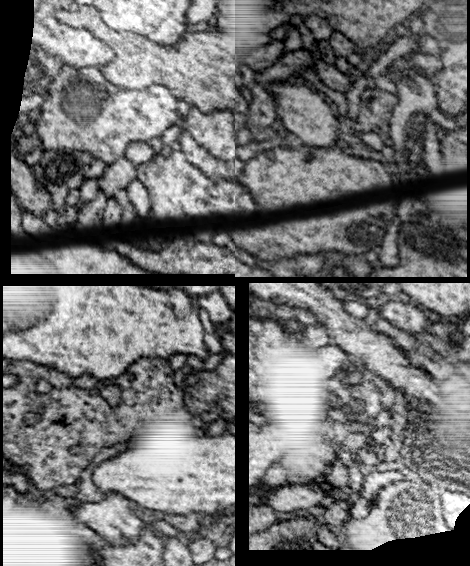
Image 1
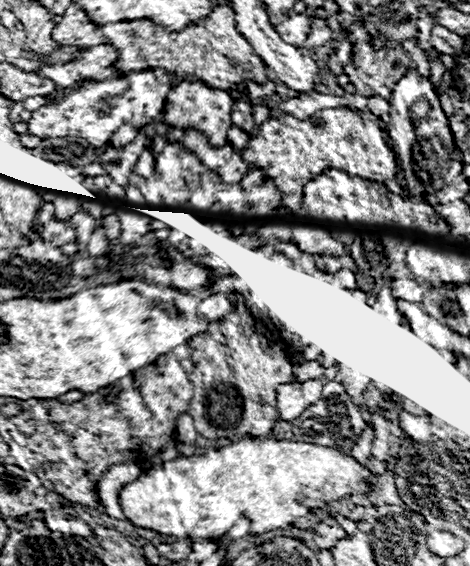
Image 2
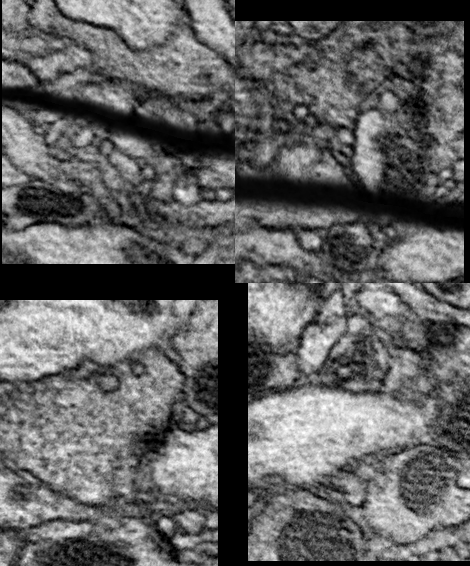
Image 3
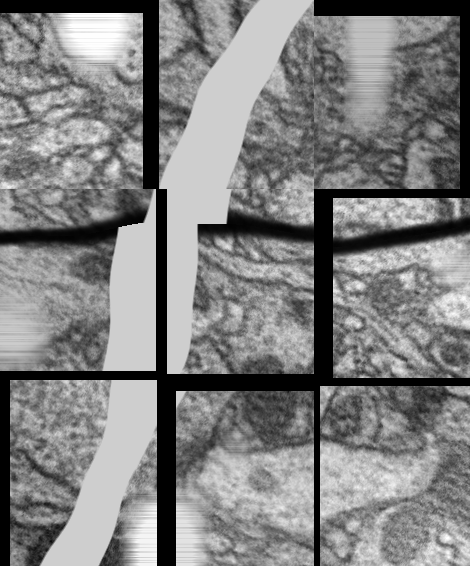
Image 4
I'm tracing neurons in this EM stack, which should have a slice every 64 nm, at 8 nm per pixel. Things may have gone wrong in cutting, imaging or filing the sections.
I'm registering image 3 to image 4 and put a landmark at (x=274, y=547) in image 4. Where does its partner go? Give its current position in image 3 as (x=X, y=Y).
(x=272, y=492)

